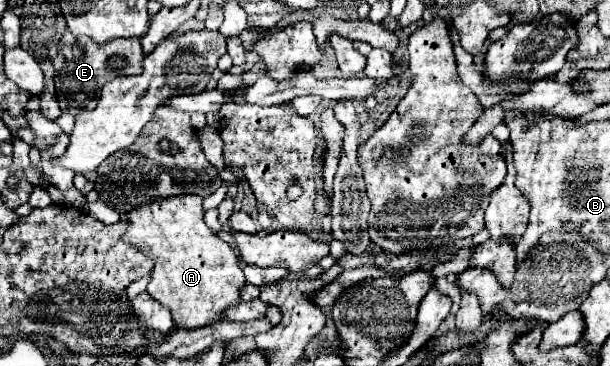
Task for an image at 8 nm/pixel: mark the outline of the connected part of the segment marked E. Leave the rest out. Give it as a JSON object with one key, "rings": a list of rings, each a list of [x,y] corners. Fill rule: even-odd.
{"rings":[[[67,31],[59,41],[59,53],[55,57],[55,89],[57,89],[61,111],[77,117],[81,111],[93,109],[97,105],[97,97],[103,85],[121,73],[139,75],[143,71],[143,59],[145,53],[137,37],[113,39],[109,43],[97,45],[89,41],[89,37],[73,37]]]}

